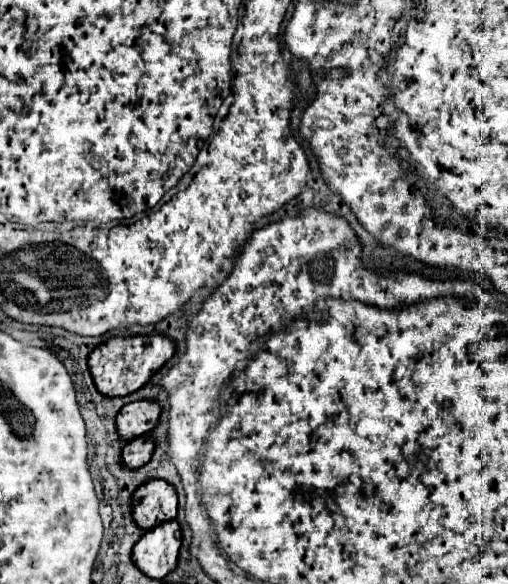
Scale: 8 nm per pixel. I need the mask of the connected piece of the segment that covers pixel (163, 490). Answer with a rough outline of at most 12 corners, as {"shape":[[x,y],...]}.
{"shape":[[150,480],[132,496],[140,528],[174,520],[176,490],[166,480]]}

